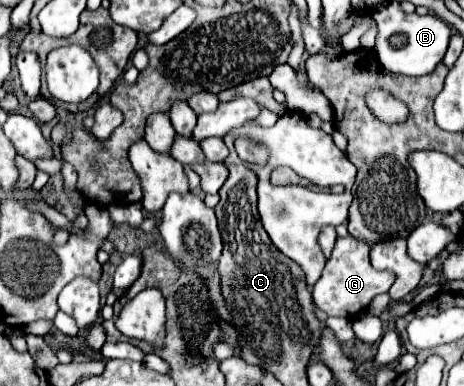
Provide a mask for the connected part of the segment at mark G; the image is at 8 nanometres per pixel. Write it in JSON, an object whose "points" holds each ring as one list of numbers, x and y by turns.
{"points":[[342,237,336,239,332,257,326,261,326,267,320,275,320,279,314,283,314,303,318,309,322,309,328,317,346,317,362,313,362,309,368,307,368,303,380,295,388,293,394,277,388,271,376,271,370,265,368,259,368,245,354,239,354,237]]}

